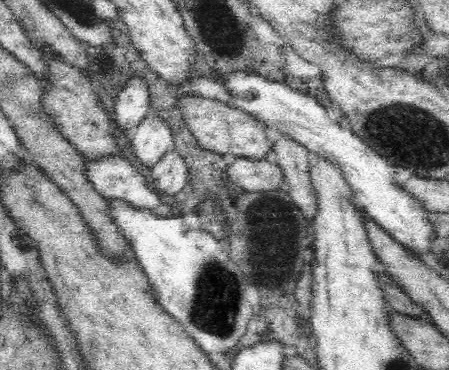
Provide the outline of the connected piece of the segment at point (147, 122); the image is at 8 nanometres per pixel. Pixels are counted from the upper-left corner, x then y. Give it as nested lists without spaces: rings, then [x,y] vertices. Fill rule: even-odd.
[[[149,109],[148,115],[134,130],[130,140],[134,157],[149,171],[152,171],[173,147],[171,130],[154,109]]]

